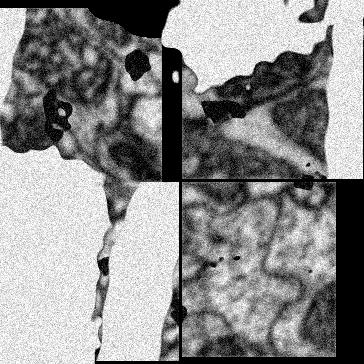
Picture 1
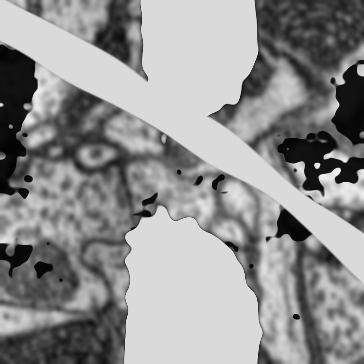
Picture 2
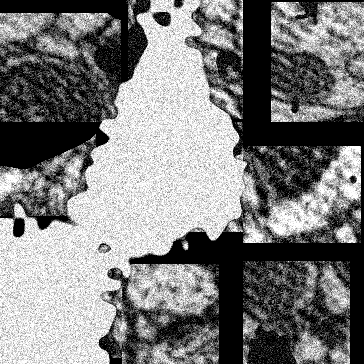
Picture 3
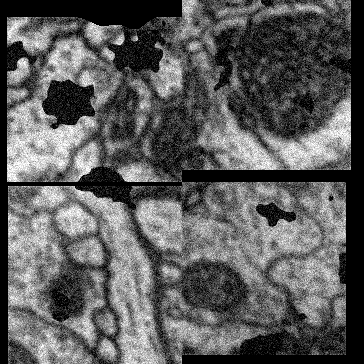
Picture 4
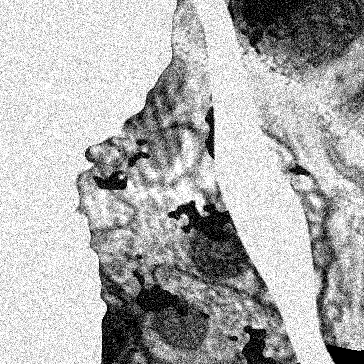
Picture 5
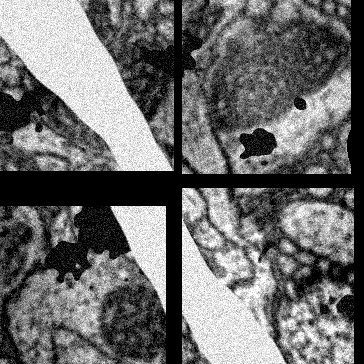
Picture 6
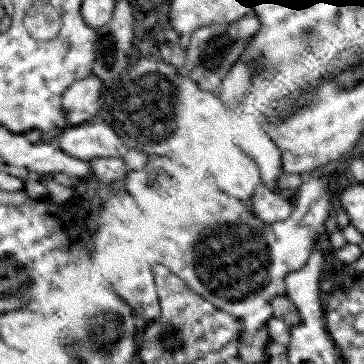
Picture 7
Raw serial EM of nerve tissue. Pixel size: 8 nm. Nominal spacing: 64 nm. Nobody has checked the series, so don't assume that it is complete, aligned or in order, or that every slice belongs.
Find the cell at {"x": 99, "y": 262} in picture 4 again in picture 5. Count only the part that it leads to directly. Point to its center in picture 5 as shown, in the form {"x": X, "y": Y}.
{"x": 297, "y": 181}

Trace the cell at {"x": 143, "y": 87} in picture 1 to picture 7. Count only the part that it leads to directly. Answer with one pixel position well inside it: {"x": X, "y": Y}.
{"x": 96, "y": 11}

